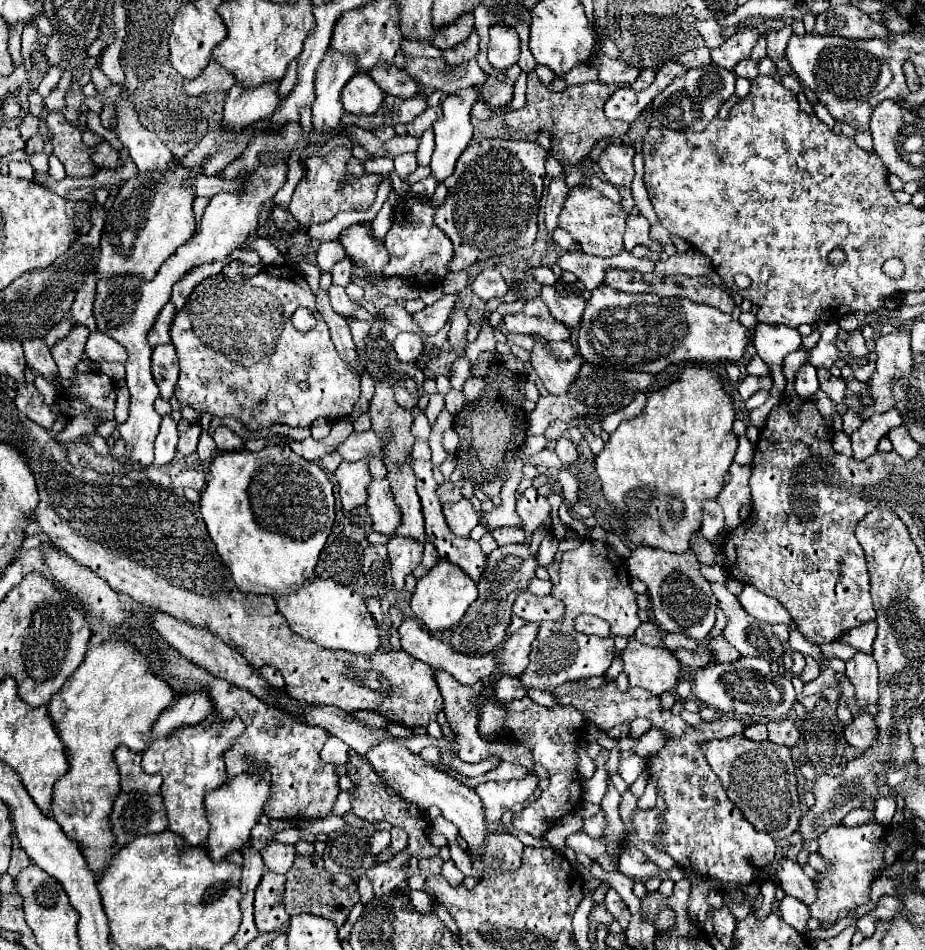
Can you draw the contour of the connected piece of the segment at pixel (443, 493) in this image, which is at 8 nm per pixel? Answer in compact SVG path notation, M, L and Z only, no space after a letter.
M458 481L458 483L444 483L438 489L438 497L440 497L442 503L460 501L462 499L462 481Z

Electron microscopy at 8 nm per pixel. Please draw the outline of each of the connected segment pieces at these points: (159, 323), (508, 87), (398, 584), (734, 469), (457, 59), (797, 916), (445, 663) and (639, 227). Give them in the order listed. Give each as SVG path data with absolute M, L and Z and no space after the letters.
M166 303L166 305L162 307L162 311L158 313L158 317L156 317L156 321L154 321L154 325L152 325L150 333L148 333L148 345L150 345L152 349L154 349L156 345L160 345L160 343L170 343L168 325L170 325L174 313L176 313L176 307L174 307L172 303Z
M512 65L506 73L506 81L496 79L494 75L486 77L486 83L478 87L478 99L492 105L492 109L496 107L504 107L512 101L512 91L514 91L514 81L520 75L520 67Z
M392 537L388 541L388 555L390 555L390 565L392 565L392 591L402 591L404 589L404 577L412 573L420 565L422 557L422 543L418 541L408 541L406 537Z
M734 463L730 467L730 481L724 485L720 497L716 497L716 501L722 505L724 509L724 517L726 517L726 531L738 527L742 521L738 517L738 511L744 503L750 501L750 489L748 489L748 479L750 479L750 465L740 467L738 463Z
M472 33L472 37L468 37L468 41L464 41L464 45L458 45L456 49L448 49L448 53L444 53L444 59L448 63L448 67L456 67L462 65L470 59L474 59L478 55L478 35Z
M786 895L786 897L780 901L780 917L782 917L788 925L792 925L798 933L804 933L804 931L808 929L810 911L808 911L808 907L806 907L802 901L798 901L798 899Z
M404 617L402 623L398 625L398 635L400 635L400 643L402 649L406 649L412 657L428 663L432 669L444 669L448 671L456 681L460 681L462 685L474 685L480 679L490 677L496 671L496 661L492 655L482 655L482 657L474 657L474 655L464 655L454 651L450 645L446 645L442 639L436 639L434 635L430 635L428 631L424 631L414 619Z
M630 215L628 217L628 229L626 229L626 235L624 235L626 251L632 251L636 245L645 245L652 252L660 253L664 251L664 247L661 244L650 240L648 233L650 233L650 225L648 225L646 217Z

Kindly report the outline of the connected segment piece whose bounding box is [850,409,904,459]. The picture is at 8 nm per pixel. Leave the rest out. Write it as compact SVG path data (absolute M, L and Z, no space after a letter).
M896 409L884 413L884 417L872 417L872 421L864 421L860 429L856 429L852 437L854 459L866 459L876 451L880 437L884 437L892 427L902 425L902 415Z

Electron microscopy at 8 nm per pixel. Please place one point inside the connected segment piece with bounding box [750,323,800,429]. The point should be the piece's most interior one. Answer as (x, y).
(773, 342)

